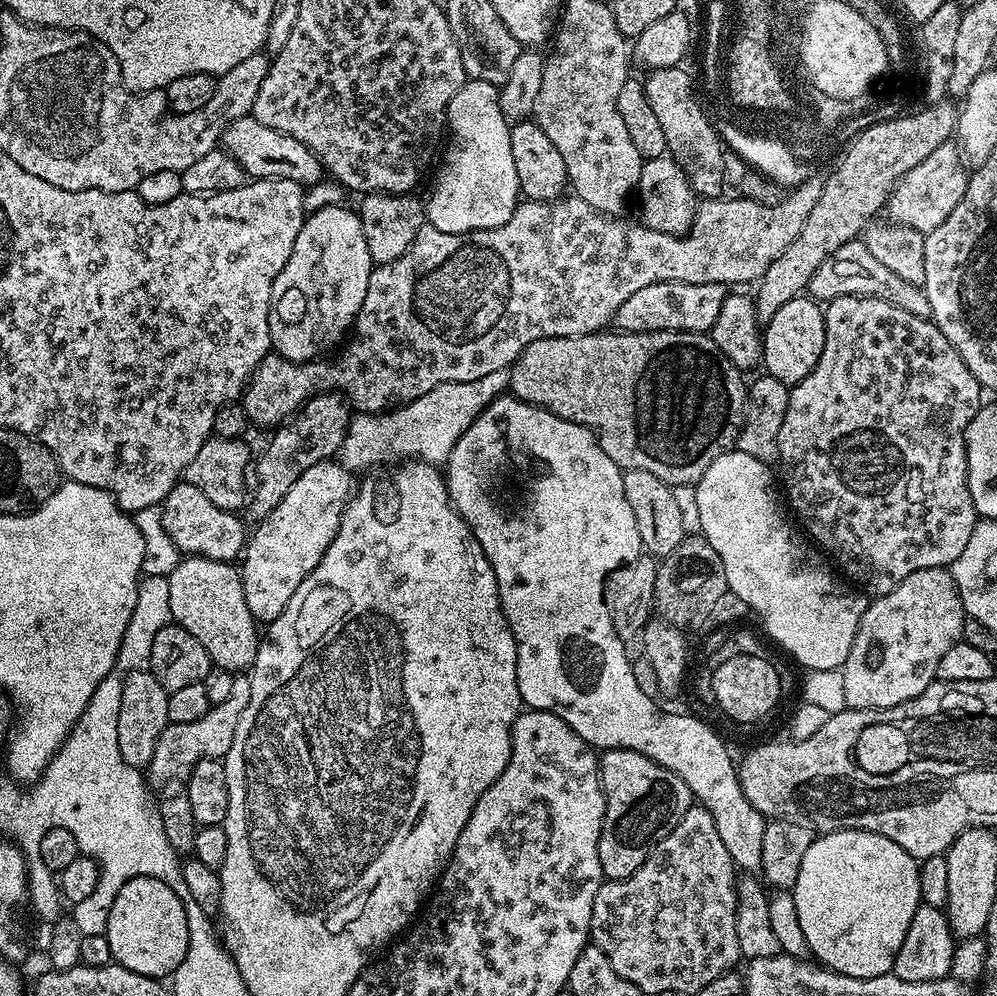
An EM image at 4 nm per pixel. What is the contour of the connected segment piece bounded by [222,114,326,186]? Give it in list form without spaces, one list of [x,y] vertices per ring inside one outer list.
[[[250,114],[238,118],[238,122],[224,131],[222,148],[238,161],[244,173],[252,180],[293,180],[311,186],[319,184],[326,176],[326,169],[320,159],[306,146],[302,146],[298,138],[270,130],[270,126],[262,126],[262,122]]]

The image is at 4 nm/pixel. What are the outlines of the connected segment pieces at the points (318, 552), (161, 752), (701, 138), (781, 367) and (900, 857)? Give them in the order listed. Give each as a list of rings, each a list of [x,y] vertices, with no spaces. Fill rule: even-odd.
[[[335,459],[318,462],[290,486],[286,498],[255,525],[253,532],[251,529],[242,553],[244,565],[239,565],[238,571],[253,620],[264,626],[277,620],[290,598],[294,598],[294,590],[298,590],[314,566],[322,562],[322,554],[326,554],[330,542],[334,542],[344,508],[353,495],[352,480],[353,473]]]
[[[247,675],[236,676],[234,686],[230,689],[230,698],[226,702],[218,702],[208,709],[198,722],[182,722],[167,724],[158,738],[158,746],[154,746],[154,758],[150,758],[146,776],[159,786],[175,785],[187,781],[199,760],[220,760],[228,753],[234,742],[234,730],[238,730],[238,718],[242,718],[242,710],[250,702],[250,679]]]
[[[683,67],[653,68],[643,77],[646,98],[650,98],[650,107],[662,125],[662,134],[666,134],[667,155],[684,172],[684,177],[692,185],[692,191],[700,198],[716,198],[726,188],[722,170],[722,154],[726,150],[720,139],[720,133],[708,121],[706,113],[700,109],[698,101],[692,97],[692,80],[683,72]]]
[[[801,294],[796,296],[790,302],[770,318],[768,324],[762,328],[762,368],[765,373],[774,378],[778,378],[783,384],[794,385],[818,362],[822,354],[822,346],[826,338],[824,329],[824,308],[817,301]]]
[[[844,828],[840,832],[825,832],[813,839],[810,850],[806,850],[806,858],[802,858],[796,886],[791,889],[791,894],[794,898],[794,906],[798,906],[798,922],[802,922],[802,934],[806,934],[809,953],[813,957],[816,955],[820,959],[817,961],[828,970],[839,972],[840,975],[850,978],[869,980],[875,976],[887,976],[892,971],[892,963],[902,946],[902,938],[906,938],[906,930],[910,930],[910,918],[914,918],[914,910],[918,910],[918,906],[922,903],[920,869],[914,857],[906,854],[906,850],[898,846],[898,842],[890,842],[890,838],[886,838],[881,832],[863,832],[857,828]]]

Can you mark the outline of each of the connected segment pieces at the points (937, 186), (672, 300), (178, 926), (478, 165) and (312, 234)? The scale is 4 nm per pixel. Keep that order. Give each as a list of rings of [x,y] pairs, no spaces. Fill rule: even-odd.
[[[949,142],[938,146],[938,150],[930,154],[930,158],[918,162],[914,170],[910,170],[896,181],[895,188],[888,194],[886,212],[892,215],[889,217],[897,224],[905,224],[915,232],[930,233],[938,226],[942,226],[946,218],[950,218],[950,210],[958,206],[966,190],[969,175],[969,169],[955,143]]]
[[[654,282],[635,292],[618,306],[614,324],[622,332],[702,332],[711,333],[714,318],[722,310],[726,295],[722,284],[690,282]]]
[[[149,876],[130,878],[130,882],[118,890],[114,906],[110,906],[106,935],[115,963],[134,974],[168,978],[186,957],[186,910],[166,882]]]
[[[465,79],[464,84],[450,98],[446,128],[452,132],[452,141],[448,144],[448,153],[444,156],[444,165],[440,168],[440,177],[432,188],[424,204],[427,223],[446,234],[477,232],[494,226],[502,226],[514,214],[522,193],[518,182],[518,170],[514,170],[514,153],[510,151],[510,121],[500,109],[500,89],[490,82]]]
[[[341,203],[326,205],[324,209],[305,215],[302,230],[298,230],[298,238],[294,238],[294,250],[290,250],[290,258],[274,282],[268,315],[272,347],[275,355],[284,356],[295,364],[317,359],[321,354],[327,353],[324,351],[331,344],[339,345],[349,335],[358,310],[362,310],[366,286],[370,286],[370,274],[374,265],[366,246],[366,234],[362,234],[359,215],[353,209],[351,212],[344,207]]]

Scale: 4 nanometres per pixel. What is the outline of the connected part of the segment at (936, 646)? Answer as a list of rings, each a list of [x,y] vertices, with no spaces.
[[[927,568],[926,570],[914,570],[914,574],[910,574],[910,578],[902,578],[902,582],[898,582],[898,586],[894,586],[894,590],[890,590],[890,594],[885,596],[877,596],[865,607],[862,614],[862,622],[858,626],[858,634],[854,634],[854,646],[850,646],[850,654],[846,658],[842,669],[844,681],[846,682],[846,702],[850,708],[889,708],[890,706],[898,706],[902,702],[906,702],[910,698],[914,698],[918,694],[922,694],[922,690],[926,690],[926,686],[930,686],[932,681],[936,679],[936,671],[938,670],[938,658],[942,658],[942,654],[946,654],[946,650],[950,650],[950,646],[954,646],[961,639],[965,614],[962,606],[962,598],[956,589],[956,583],[948,568]]]

